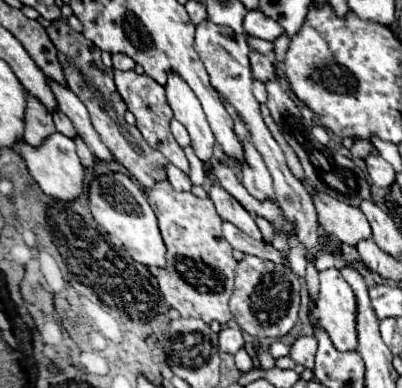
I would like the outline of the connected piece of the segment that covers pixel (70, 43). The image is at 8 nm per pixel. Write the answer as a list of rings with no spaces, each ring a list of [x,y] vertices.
[[[54,20],[52,26],[48,28],[48,36],[52,38],[54,46],[58,48],[58,58],[60,58],[60,64],[64,68],[64,74],[66,74],[66,80],[68,80],[68,86],[70,90],[82,100],[82,104],[88,108],[90,112],[90,118],[92,118],[92,124],[96,128],[96,132],[100,134],[102,142],[110,148],[110,152],[116,156],[116,160],[130,172],[130,176],[134,176],[142,188],[154,188],[158,182],[166,180],[168,174],[166,174],[166,166],[168,166],[168,160],[156,152],[146,140],[144,136],[140,134],[140,130],[136,126],[130,126],[126,124],[124,120],[124,114],[126,114],[126,104],[124,100],[120,98],[118,90],[116,90],[116,84],[114,84],[114,70],[106,68],[102,64],[102,58],[100,58],[100,50],[88,42],[82,34],[74,32],[64,20]]]

